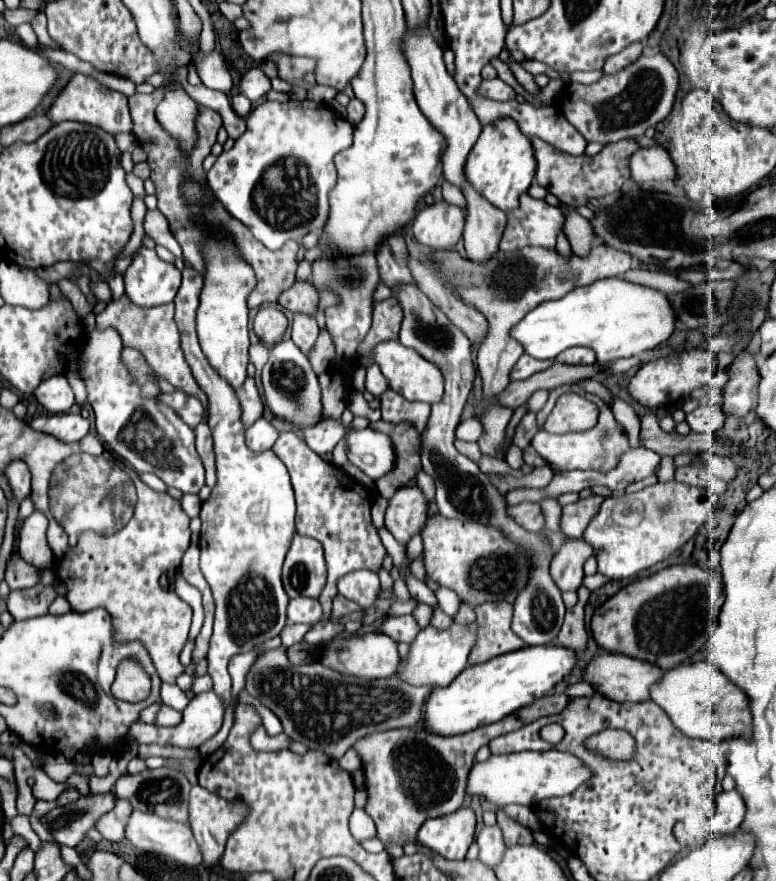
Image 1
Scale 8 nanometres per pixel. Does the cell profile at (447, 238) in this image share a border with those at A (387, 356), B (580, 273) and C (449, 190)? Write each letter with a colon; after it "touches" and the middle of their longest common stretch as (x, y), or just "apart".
A: apart
B: touches (444, 249)
C: touches (454, 205)

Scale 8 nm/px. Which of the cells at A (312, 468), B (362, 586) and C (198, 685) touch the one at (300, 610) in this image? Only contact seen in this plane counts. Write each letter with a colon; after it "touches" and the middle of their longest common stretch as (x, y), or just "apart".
A: touches (321, 608)
B: apart
C: apart

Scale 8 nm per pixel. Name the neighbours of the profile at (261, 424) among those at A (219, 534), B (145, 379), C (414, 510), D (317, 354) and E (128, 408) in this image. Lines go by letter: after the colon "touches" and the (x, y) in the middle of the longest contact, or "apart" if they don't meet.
A: touches (250, 447)
B: apart
C: apart
D: apart
E: apart

